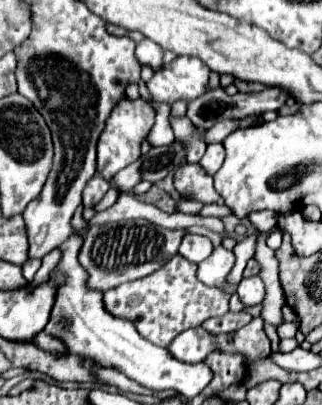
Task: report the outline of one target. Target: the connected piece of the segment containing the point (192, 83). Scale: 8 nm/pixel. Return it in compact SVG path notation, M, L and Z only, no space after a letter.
M176 57L170 65L164 65L148 81L152 101L168 103L184 99L186 103L208 93L210 69L198 57Z

